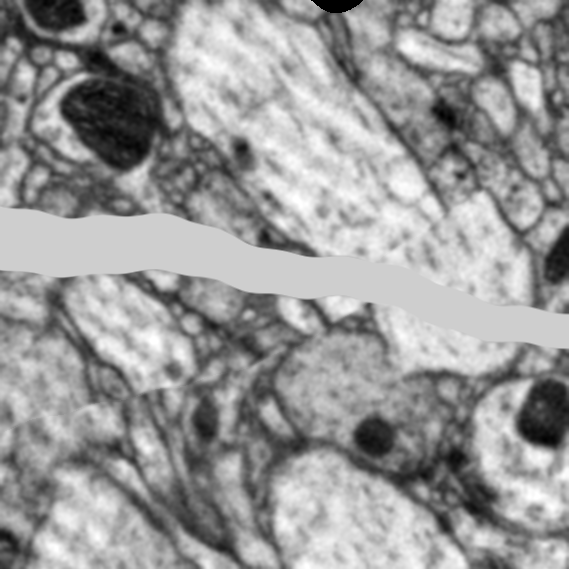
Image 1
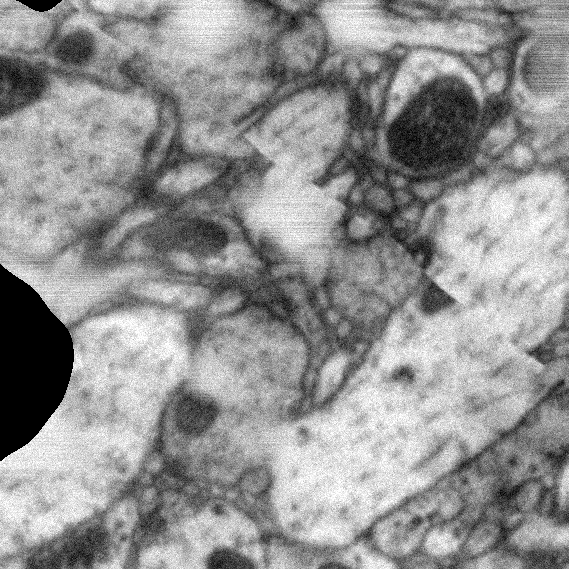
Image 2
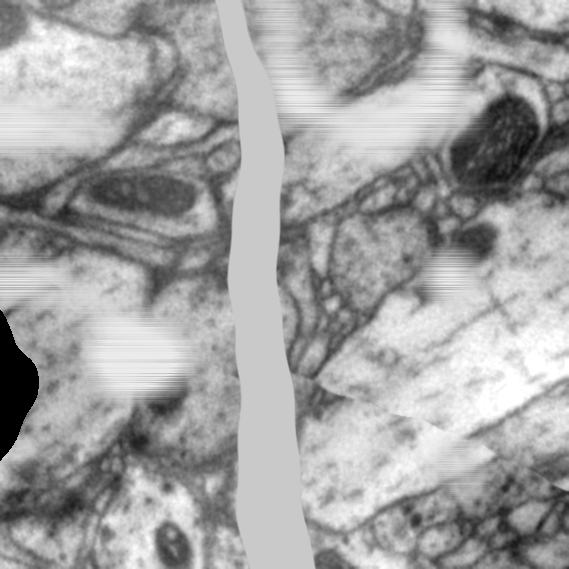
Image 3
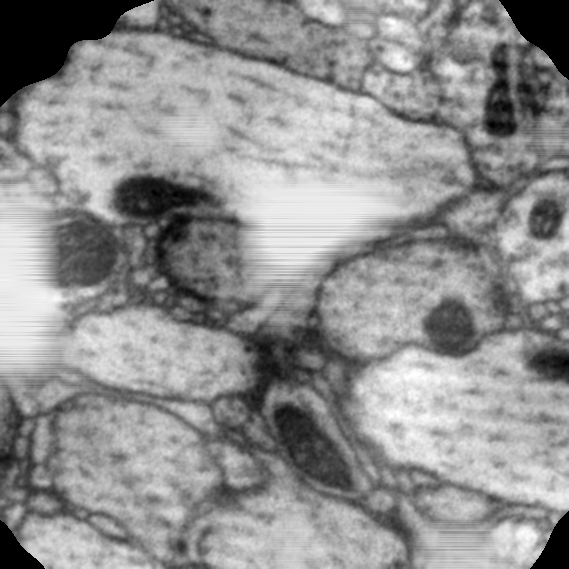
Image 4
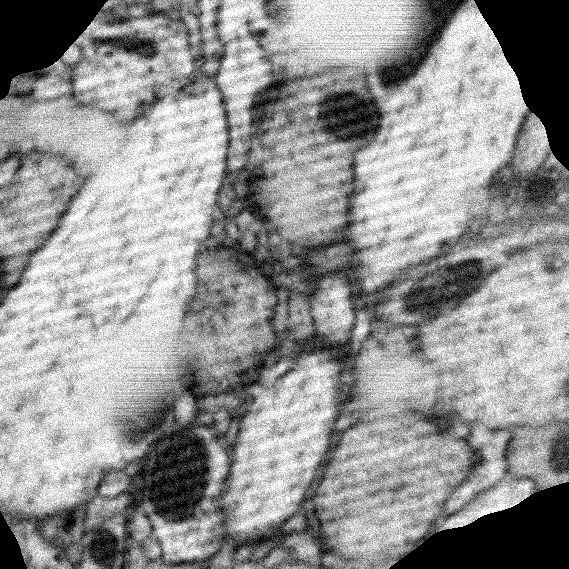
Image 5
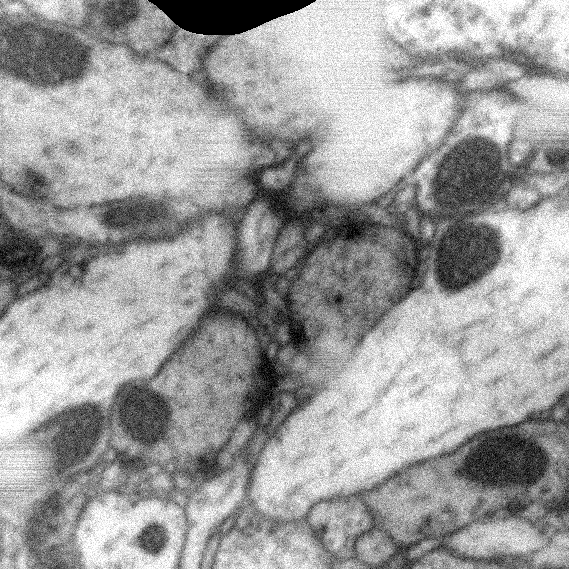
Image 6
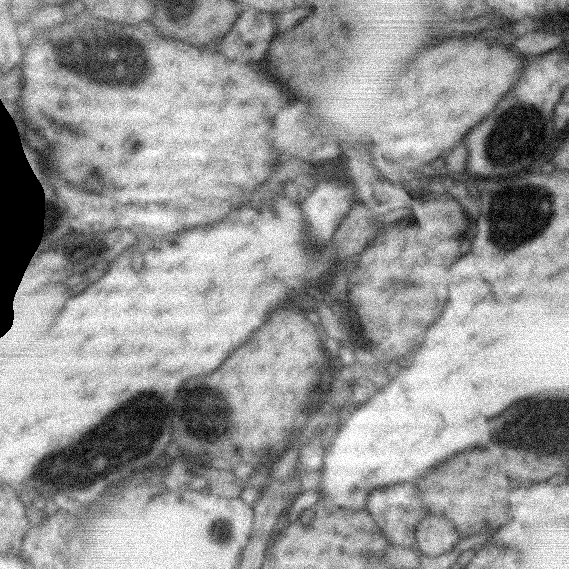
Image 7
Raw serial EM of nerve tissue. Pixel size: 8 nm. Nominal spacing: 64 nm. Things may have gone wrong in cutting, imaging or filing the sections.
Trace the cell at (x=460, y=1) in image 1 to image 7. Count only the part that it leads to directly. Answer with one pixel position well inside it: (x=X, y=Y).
(x=540, y=505)

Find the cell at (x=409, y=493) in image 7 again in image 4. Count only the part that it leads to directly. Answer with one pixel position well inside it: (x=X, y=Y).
(x=414, y=95)

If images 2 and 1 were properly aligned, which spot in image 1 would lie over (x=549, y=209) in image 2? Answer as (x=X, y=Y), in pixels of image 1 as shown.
(x=201, y=5)

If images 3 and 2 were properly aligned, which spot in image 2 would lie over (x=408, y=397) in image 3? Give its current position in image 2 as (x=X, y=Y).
(x=428, y=412)

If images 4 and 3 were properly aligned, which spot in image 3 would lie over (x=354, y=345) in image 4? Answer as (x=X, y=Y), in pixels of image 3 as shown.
(x=184, y=295)

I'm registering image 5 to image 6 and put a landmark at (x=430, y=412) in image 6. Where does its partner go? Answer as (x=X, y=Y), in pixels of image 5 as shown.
(x=94, y=253)

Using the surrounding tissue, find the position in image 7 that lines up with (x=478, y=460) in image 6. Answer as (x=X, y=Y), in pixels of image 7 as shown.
(x=530, y=425)

